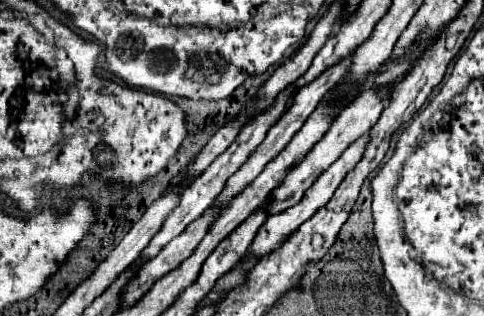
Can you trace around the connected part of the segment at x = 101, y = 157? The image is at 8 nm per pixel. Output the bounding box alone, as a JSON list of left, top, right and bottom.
[46,17,188,195]

